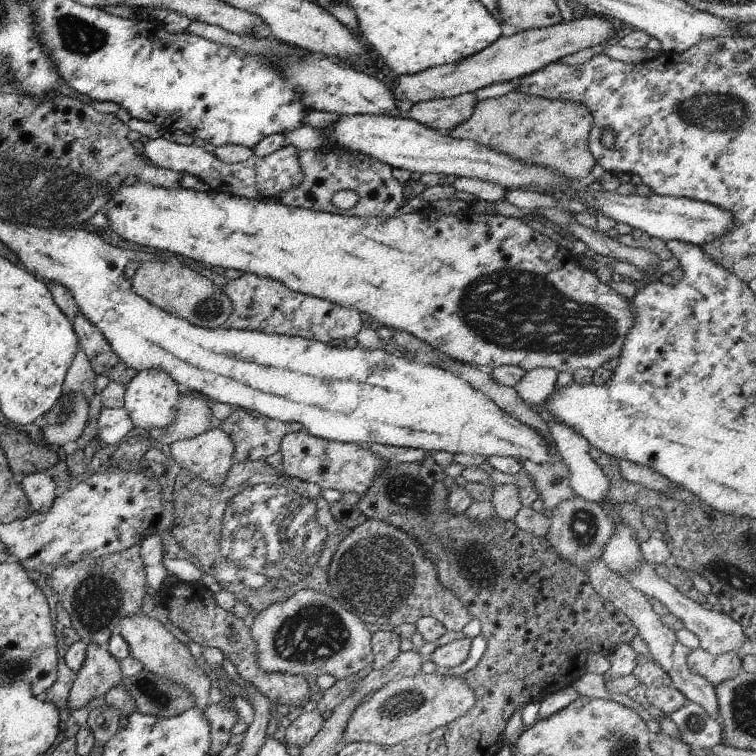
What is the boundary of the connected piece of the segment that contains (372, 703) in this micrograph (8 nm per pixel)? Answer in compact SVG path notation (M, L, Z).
M443 670L432 674L394 678L374 692L372 698L362 698L348 719L344 745L353 742L375 745L396 745L402 741L422 739L436 728L450 724L475 705L474 691L461 677L443 676Z

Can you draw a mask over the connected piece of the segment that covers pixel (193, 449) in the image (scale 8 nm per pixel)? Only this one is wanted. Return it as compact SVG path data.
M222 428L175 441L169 449L177 469L186 468L216 488L224 484L228 470L235 462L234 444Z

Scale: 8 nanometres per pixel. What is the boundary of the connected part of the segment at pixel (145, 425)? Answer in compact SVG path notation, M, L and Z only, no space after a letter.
M160 368L139 371L125 386L125 410L135 429L139 433L148 433L154 428L166 428L174 420L177 420L178 400L180 399L181 387L168 376L168 372Z

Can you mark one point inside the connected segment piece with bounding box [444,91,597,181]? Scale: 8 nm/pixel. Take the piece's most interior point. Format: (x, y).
(552, 133)

